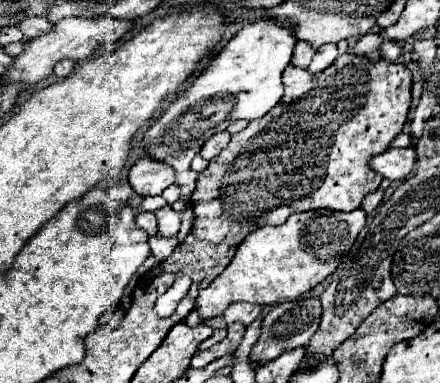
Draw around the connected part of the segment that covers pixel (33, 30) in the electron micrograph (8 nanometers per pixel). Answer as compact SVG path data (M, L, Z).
M23 16L23 20L17 22L17 28L23 32L25 40L33 36L41 36L51 30L51 24L43 16Z

